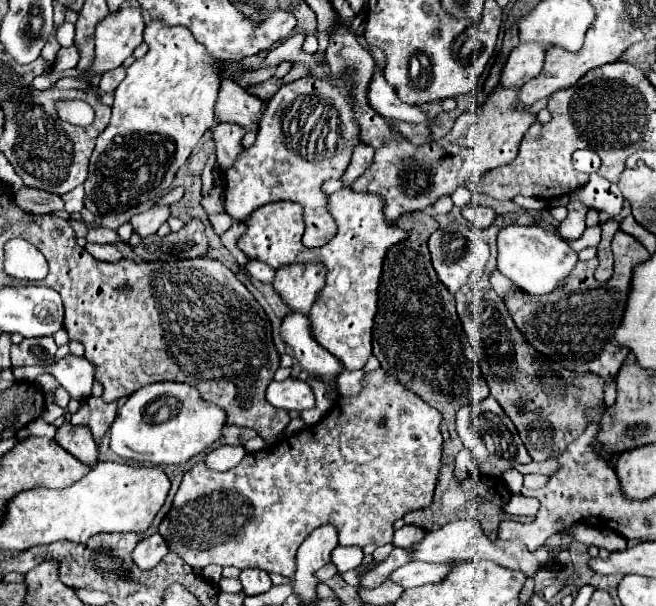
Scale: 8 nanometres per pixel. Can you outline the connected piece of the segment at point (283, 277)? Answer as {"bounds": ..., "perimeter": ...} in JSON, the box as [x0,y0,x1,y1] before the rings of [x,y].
{"bounds":[274,264,324,314],"perimeter":[[[298,264],[292,268],[276,270],[274,290],[292,312],[308,314],[312,300],[316,300],[316,292],[320,292],[322,286],[324,270],[320,264]]]}

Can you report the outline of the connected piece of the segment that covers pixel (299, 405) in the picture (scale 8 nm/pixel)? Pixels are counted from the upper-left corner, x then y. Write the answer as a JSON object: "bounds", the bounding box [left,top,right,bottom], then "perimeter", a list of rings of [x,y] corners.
{"bounds":[266,378,314,410],"perimeter":[[[288,378],[284,382],[276,382],[272,380],[268,390],[266,390],[266,400],[274,406],[274,408],[282,408],[282,410],[306,410],[314,406],[314,394],[312,388],[296,378]]]}

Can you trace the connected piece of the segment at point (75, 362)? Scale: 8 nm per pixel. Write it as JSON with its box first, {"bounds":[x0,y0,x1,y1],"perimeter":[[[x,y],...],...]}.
{"bounds":[46,356,94,400],"perimeter":[[[66,356],[46,368],[48,374],[52,374],[70,394],[70,398],[84,400],[90,396],[92,382],[94,382],[94,366],[86,358],[78,356]]]}

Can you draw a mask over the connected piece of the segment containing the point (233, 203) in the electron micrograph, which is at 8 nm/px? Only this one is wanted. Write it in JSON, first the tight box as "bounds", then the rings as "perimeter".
{"bounds":[224,72,360,248],"perimeter":[[[330,72],[328,78],[316,78],[308,74],[304,78],[298,78],[282,86],[272,96],[272,102],[264,108],[264,116],[260,118],[256,142],[248,150],[240,152],[232,168],[224,170],[226,212],[236,222],[246,222],[250,212],[254,212],[264,204],[290,200],[290,202],[298,202],[306,212],[306,234],[302,236],[302,244],[306,248],[324,246],[328,240],[336,236],[336,222],[328,212],[328,196],[322,192],[322,184],[330,178],[338,180],[346,172],[352,150],[360,142],[360,126],[356,124],[352,96],[348,94],[350,88],[352,82],[348,74],[336,76]]]}

